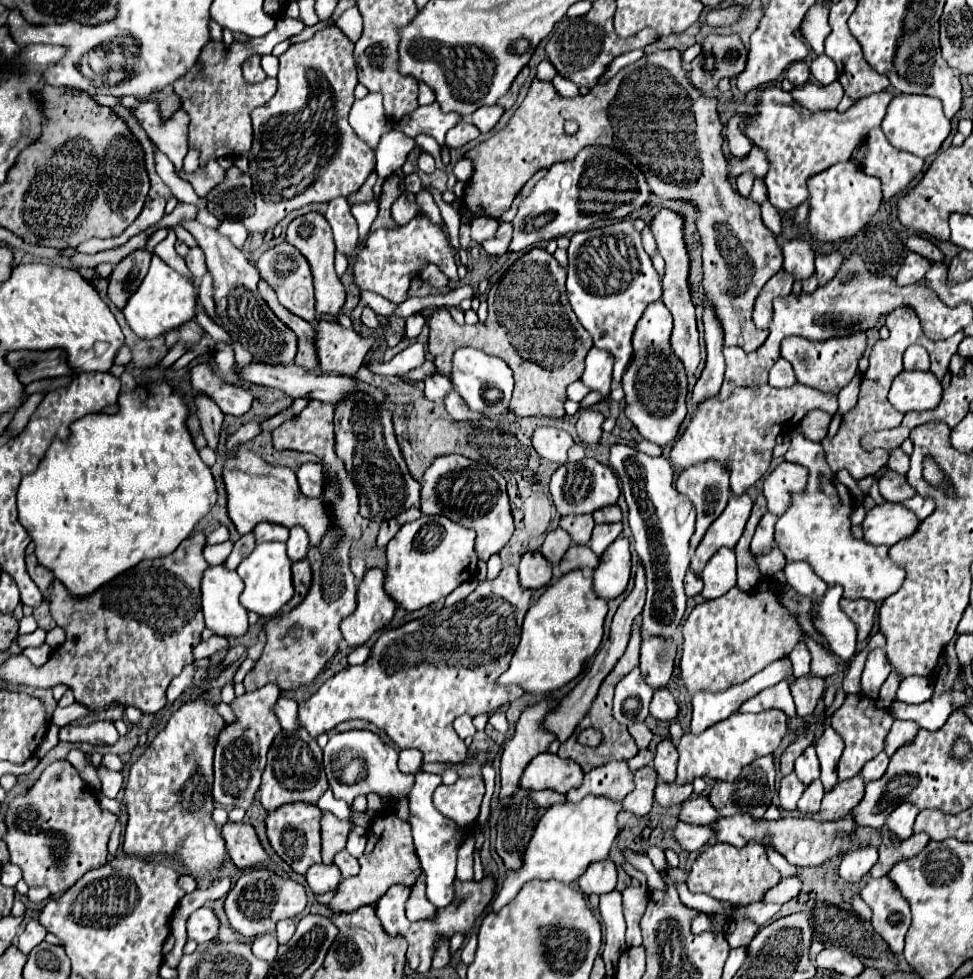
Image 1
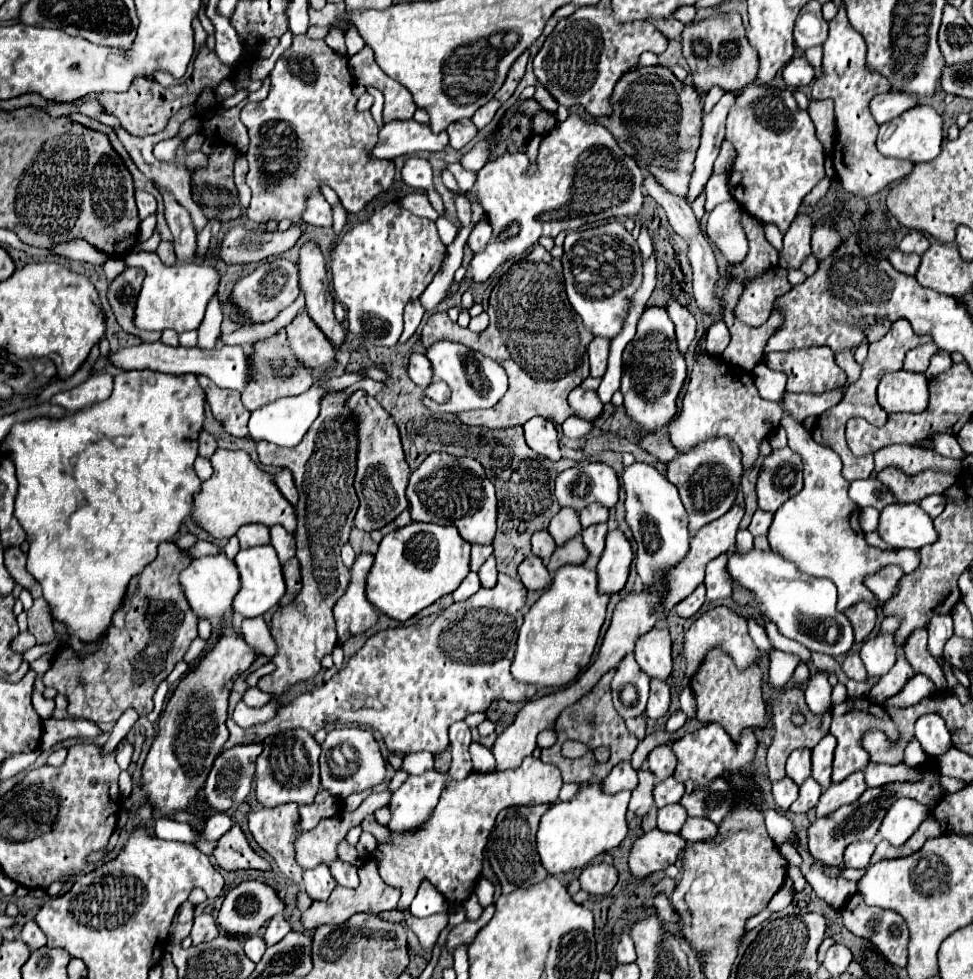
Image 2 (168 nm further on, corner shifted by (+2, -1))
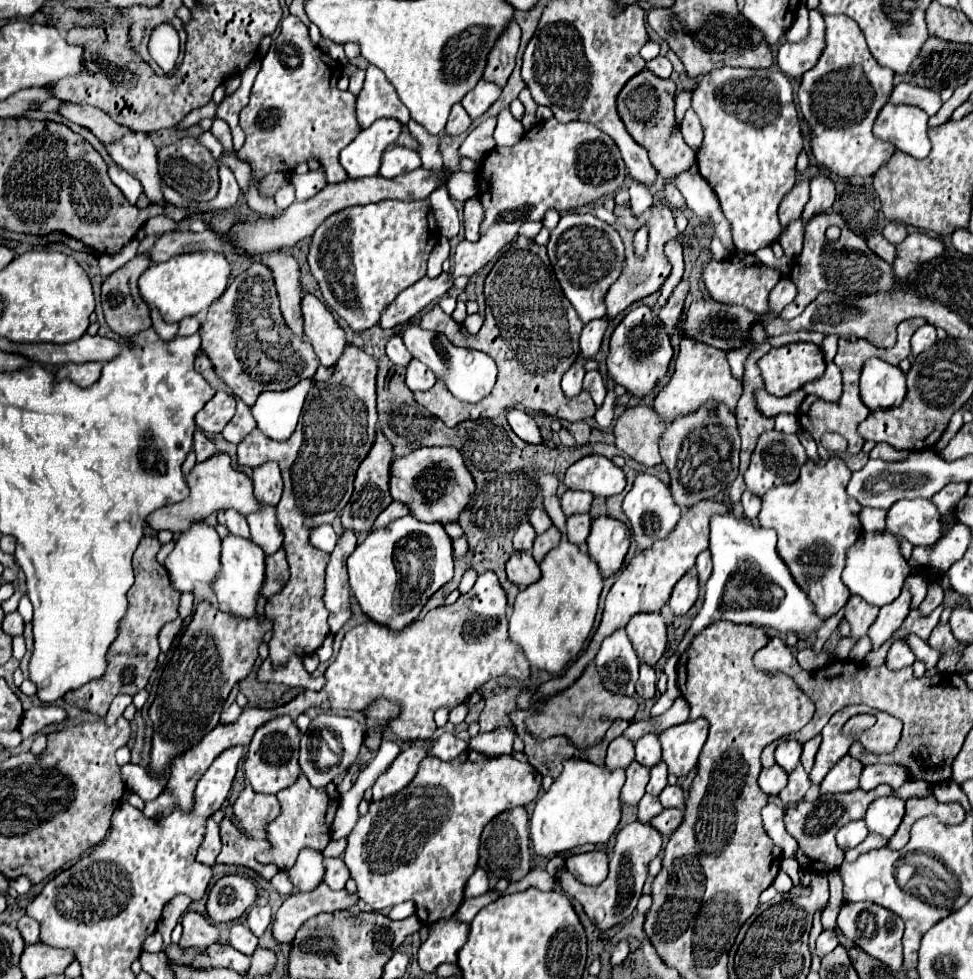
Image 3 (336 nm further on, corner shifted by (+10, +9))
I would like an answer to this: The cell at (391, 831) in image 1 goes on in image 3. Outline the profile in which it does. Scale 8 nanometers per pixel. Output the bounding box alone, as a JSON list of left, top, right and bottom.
[273,882,357,944]

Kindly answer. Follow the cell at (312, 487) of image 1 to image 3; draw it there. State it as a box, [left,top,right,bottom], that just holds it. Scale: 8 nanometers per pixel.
[251,462,283,506]

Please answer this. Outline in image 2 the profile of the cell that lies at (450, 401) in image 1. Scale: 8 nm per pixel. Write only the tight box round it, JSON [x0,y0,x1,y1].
[425,380,451,404]

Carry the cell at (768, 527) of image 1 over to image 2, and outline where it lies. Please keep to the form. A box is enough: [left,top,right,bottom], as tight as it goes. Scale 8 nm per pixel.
[749,510,773,536]

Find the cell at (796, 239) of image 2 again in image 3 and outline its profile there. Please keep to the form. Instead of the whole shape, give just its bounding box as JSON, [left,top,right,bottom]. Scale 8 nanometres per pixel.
[779,180,809,226]

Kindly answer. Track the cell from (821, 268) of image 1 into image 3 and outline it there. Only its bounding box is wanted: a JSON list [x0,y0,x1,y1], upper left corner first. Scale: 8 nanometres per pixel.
[801,176,835,222]

